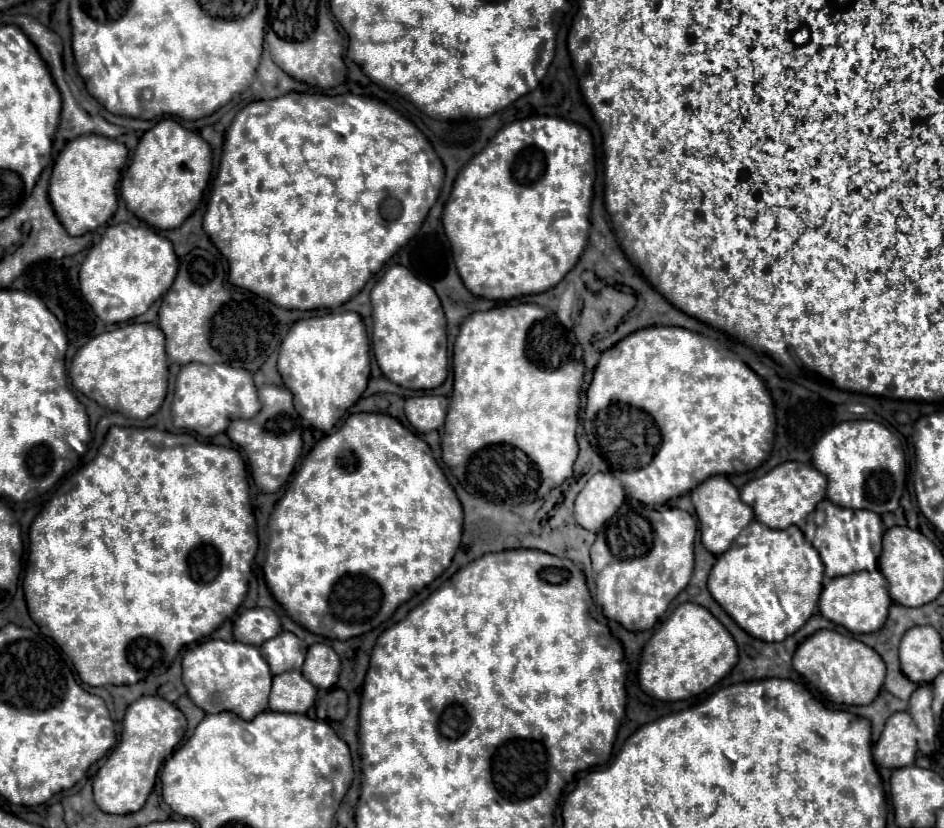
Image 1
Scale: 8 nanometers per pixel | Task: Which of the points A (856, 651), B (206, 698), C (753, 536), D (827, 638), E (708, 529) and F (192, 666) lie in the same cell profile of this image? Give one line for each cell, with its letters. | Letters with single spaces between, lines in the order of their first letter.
A D
B F
C
E

